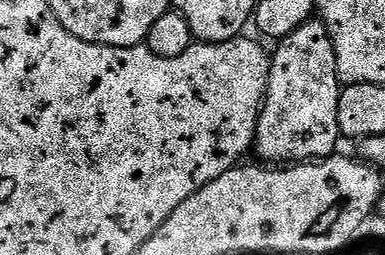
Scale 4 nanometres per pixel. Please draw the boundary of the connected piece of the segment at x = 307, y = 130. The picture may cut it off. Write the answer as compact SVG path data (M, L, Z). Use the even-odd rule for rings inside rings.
M322 21L306 22L297 32L282 39L271 54L271 71L267 81L267 96L259 112L254 153L259 153L258 161L263 164L302 164L330 158L336 153L335 145L341 142L337 124L337 104L341 83L337 72L337 56L331 37Z

